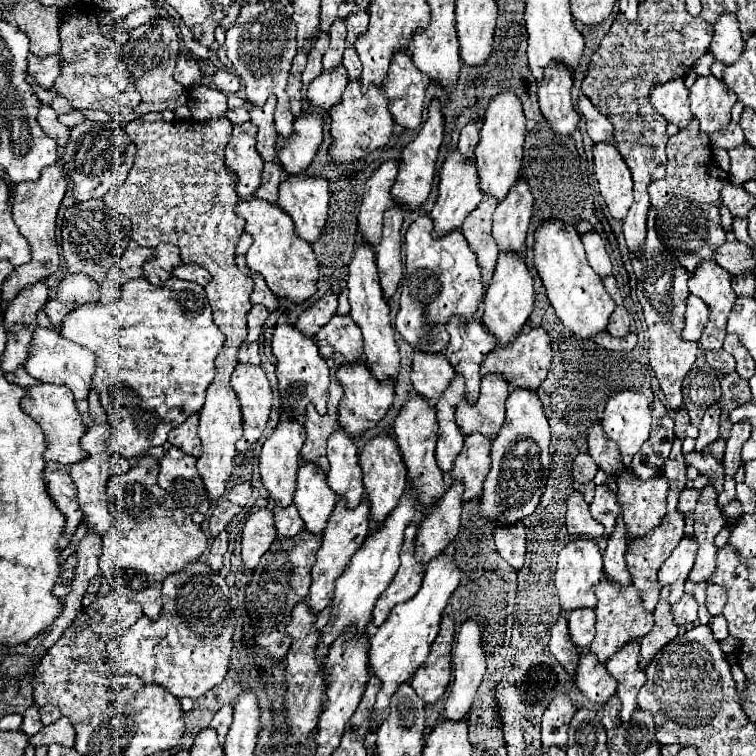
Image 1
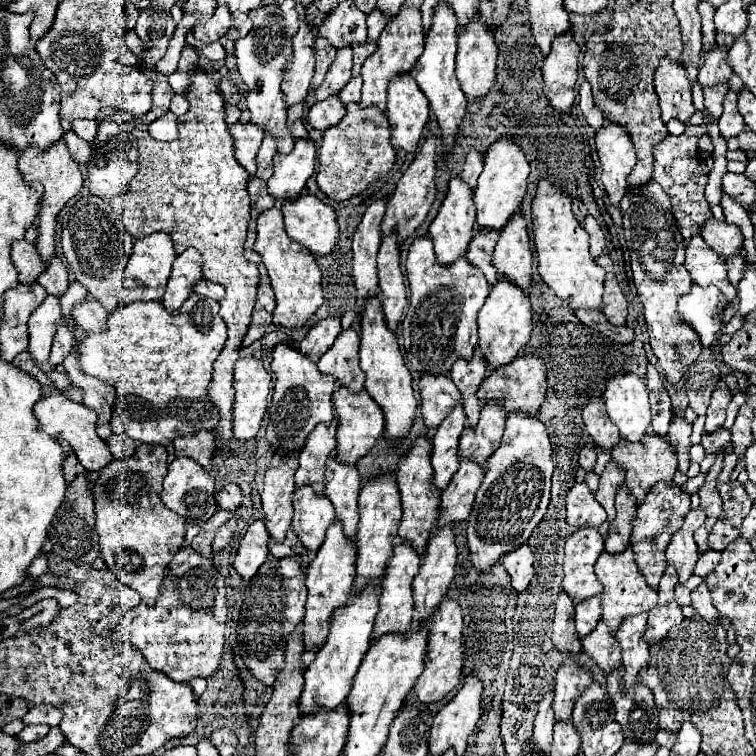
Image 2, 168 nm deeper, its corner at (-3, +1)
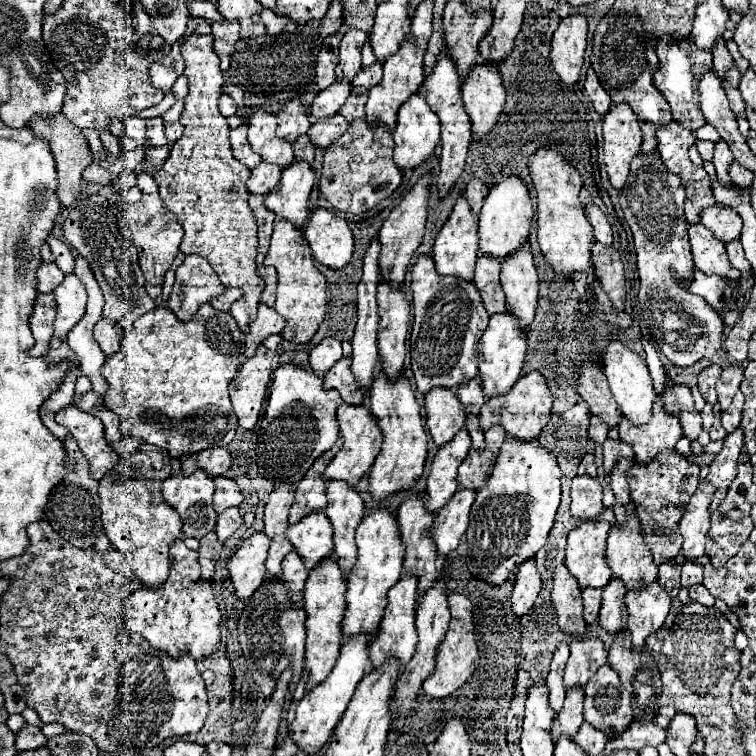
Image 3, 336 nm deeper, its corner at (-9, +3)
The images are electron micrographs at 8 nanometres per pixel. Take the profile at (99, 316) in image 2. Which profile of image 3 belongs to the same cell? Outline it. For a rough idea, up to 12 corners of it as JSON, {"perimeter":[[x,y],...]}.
{"perimeter":[[101,318],[95,326],[95,340],[105,356],[119,350],[121,328]]}

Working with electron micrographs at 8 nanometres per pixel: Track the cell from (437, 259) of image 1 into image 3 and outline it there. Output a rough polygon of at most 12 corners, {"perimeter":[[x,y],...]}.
{"perimeter":[[411,270],[421,394],[477,376],[489,316],[473,282]]}

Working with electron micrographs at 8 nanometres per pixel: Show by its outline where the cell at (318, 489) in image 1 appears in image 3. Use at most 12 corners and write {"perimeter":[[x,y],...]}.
{"perimeter":[[313,512],[285,538],[309,572],[333,554],[331,522]]}

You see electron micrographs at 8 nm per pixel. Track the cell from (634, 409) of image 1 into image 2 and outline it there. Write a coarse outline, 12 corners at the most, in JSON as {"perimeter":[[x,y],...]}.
{"perimeter":[[637,374],[607,382],[605,406],[621,436],[639,442],[651,424]]}

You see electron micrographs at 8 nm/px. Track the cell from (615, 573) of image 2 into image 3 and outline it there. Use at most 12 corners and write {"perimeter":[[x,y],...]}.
{"perimeter":[[633,500],[609,530],[607,562],[629,590],[657,566]]}

